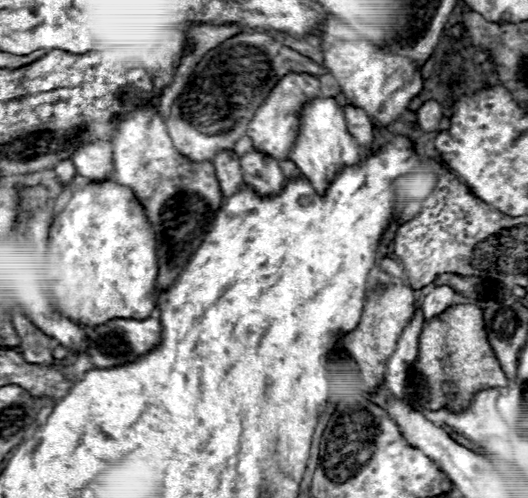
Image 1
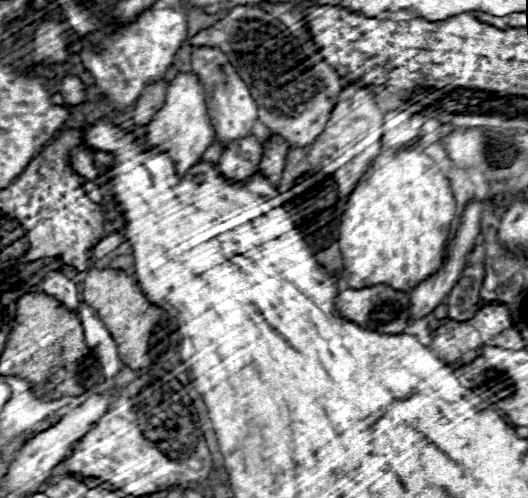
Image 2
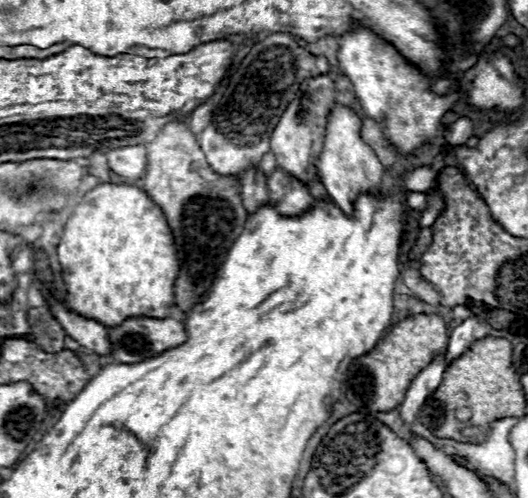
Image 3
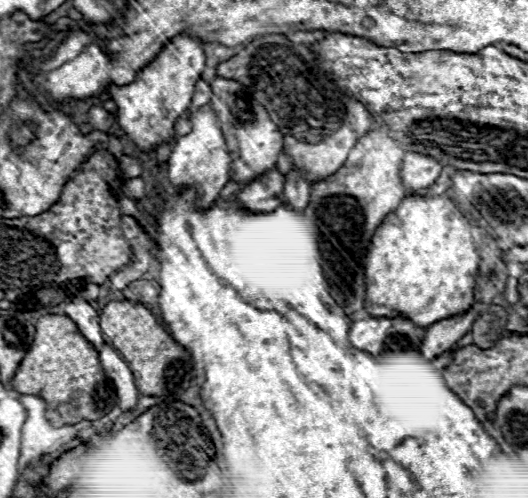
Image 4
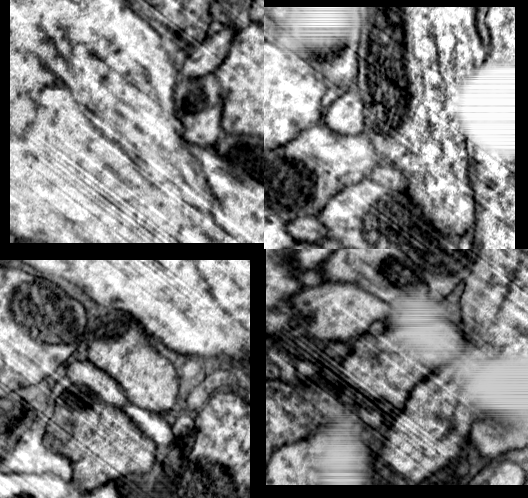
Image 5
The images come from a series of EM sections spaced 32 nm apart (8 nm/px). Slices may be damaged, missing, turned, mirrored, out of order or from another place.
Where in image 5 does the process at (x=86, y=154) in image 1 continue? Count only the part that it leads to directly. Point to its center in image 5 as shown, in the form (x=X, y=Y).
(x=345, y=116)

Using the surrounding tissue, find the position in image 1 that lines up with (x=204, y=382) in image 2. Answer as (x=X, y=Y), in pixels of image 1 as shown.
(x=310, y=414)

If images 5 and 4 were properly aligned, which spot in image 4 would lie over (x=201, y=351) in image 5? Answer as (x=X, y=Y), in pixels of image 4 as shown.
(x=166, y=284)

